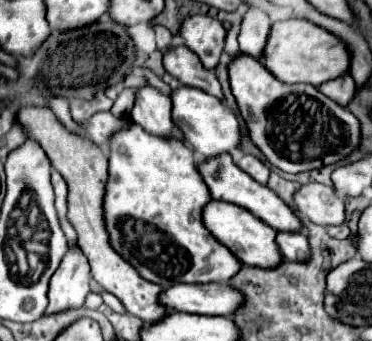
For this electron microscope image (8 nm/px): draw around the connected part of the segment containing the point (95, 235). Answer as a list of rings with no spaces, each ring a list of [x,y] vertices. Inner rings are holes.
[[[23,106],[17,114],[17,120],[21,122],[21,128],[25,130],[25,136],[35,140],[51,160],[51,166],[63,176],[63,180],[69,186],[69,196],[67,196],[67,218],[71,226],[75,228],[79,236],[79,248],[89,260],[91,266],[91,276],[93,280],[117,296],[125,310],[143,322],[157,322],[159,318],[165,316],[165,308],[159,306],[157,302],[157,292],[163,288],[157,284],[151,284],[143,280],[133,266],[129,266],[111,246],[109,238],[105,236],[105,224],[103,224],[103,196],[105,196],[105,178],[107,178],[107,156],[105,152],[91,142],[87,136],[69,132],[59,118],[45,106]]]

